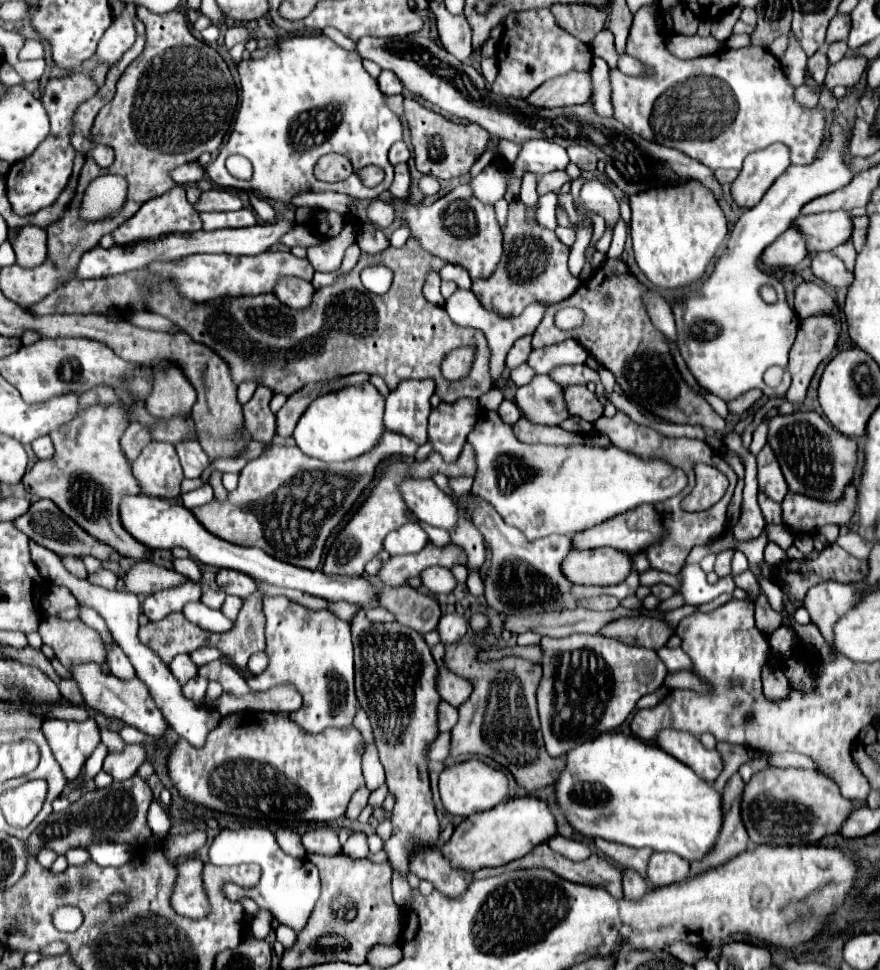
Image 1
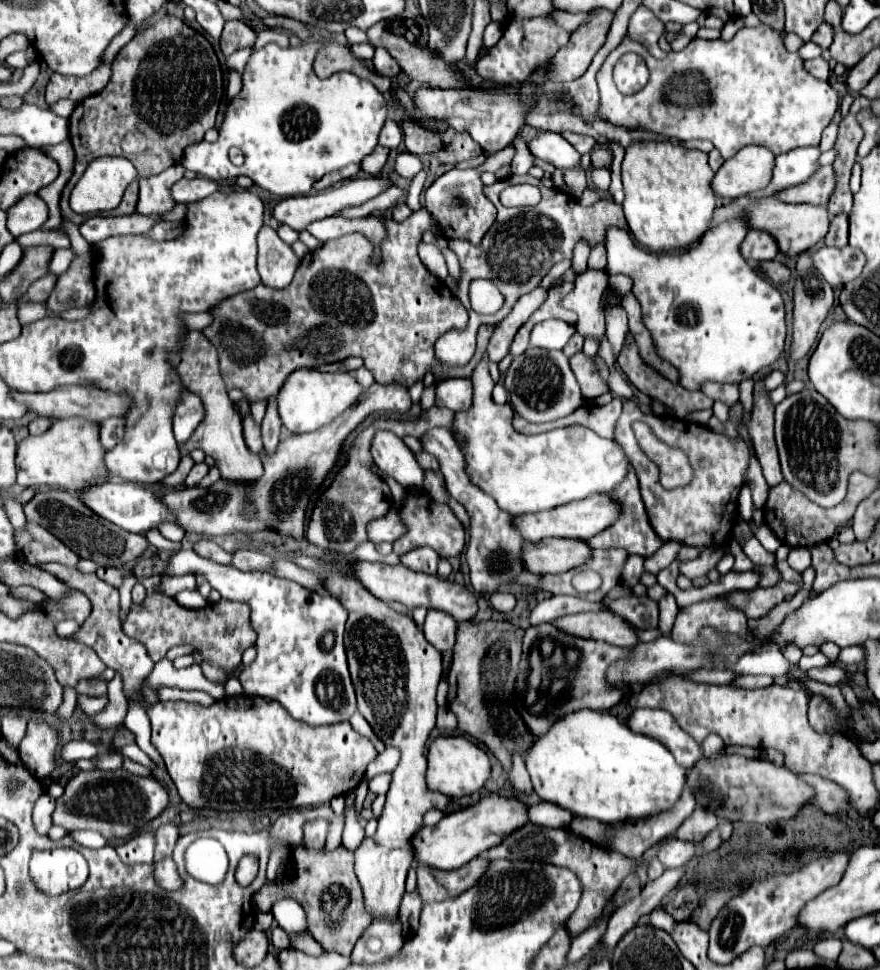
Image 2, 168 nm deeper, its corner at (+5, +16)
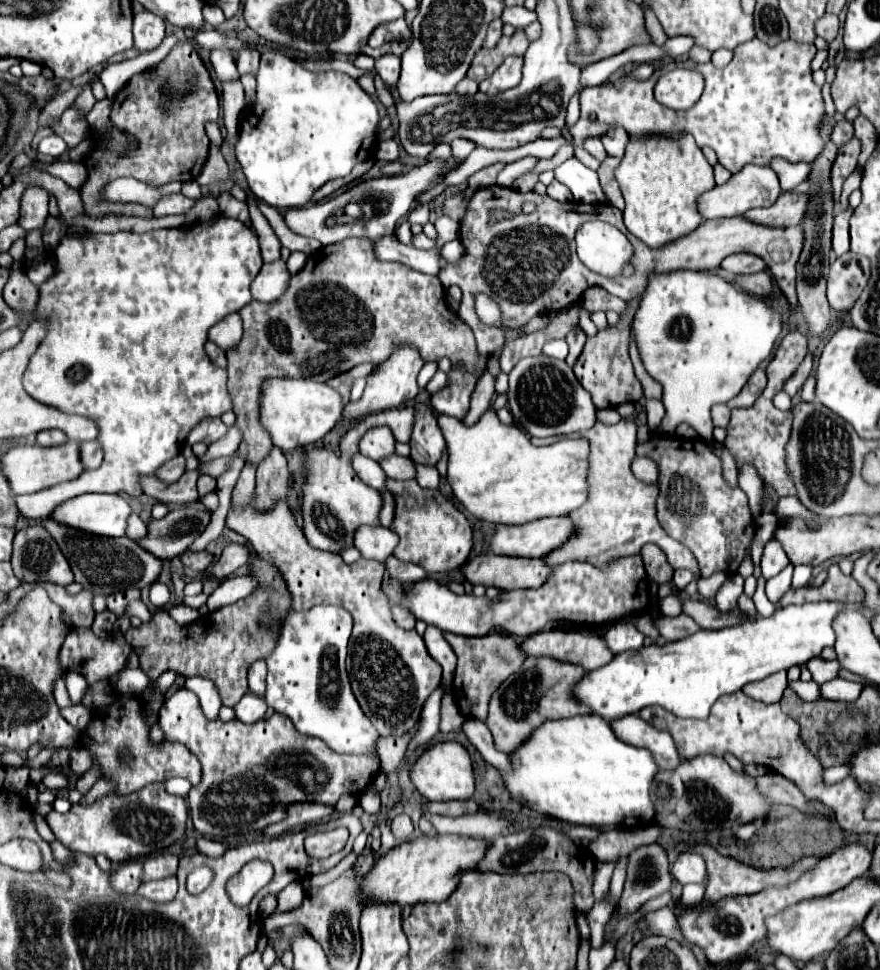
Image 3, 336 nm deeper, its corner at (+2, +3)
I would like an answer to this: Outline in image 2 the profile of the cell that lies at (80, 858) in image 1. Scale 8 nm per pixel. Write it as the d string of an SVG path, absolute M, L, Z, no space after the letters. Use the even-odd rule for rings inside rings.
M71 832L71 836L81 844L81 846L87 846L87 848L103 848L105 846L105 838L99 834L99 832Z

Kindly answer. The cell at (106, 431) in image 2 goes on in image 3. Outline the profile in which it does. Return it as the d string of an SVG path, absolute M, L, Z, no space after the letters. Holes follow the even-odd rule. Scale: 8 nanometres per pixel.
M94 439L94 441L86 441L80 445L80 453L82 453L82 463L86 465L86 469L96 469L102 465L104 461L104 453L102 453L102 447L100 443Z

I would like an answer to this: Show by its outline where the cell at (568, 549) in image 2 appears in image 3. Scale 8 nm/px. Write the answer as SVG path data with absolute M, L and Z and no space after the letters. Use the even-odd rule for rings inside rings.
M480 553L462 567L464 577L474 585L498 587L502 591L510 589L536 589L544 585L552 575L552 565L544 559L524 559L506 555Z

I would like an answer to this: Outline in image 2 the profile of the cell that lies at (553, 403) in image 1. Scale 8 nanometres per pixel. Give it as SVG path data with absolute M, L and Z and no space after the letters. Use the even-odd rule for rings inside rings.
M527 348L521 356L513 358L505 376L505 388L509 392L511 406L527 422L551 422L569 416L585 402L575 374L569 368L569 358L563 356L561 350Z

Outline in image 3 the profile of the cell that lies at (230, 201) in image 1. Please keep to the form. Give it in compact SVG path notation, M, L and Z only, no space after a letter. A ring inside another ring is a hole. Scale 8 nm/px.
M172 193L162 197L156 205L154 205L154 215L156 217L166 217L166 215L182 215L188 209L192 209L196 205L196 199L184 197L182 193Z

